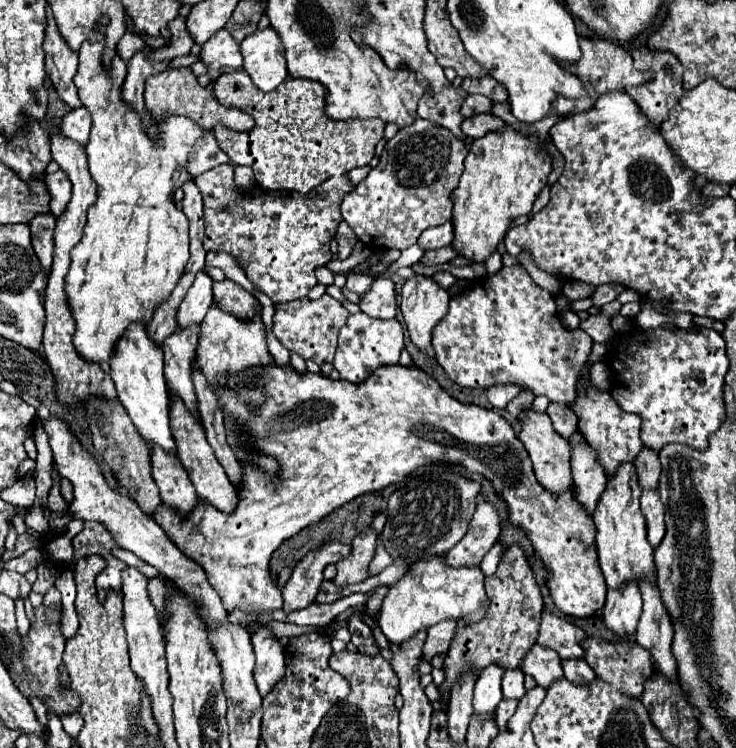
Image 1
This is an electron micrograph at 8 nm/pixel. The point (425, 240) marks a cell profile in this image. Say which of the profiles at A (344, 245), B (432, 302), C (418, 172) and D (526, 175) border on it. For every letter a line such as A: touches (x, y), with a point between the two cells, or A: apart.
A: apart
B: apart
C: touches (429, 228)
D: touches (452, 232)

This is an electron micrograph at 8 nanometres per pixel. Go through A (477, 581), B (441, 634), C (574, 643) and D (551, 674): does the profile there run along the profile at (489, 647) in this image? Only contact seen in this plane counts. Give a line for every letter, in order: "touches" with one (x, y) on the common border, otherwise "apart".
A: touches (486, 607)
B: touches (454, 638)
C: touches (539, 626)
D: touches (526, 655)

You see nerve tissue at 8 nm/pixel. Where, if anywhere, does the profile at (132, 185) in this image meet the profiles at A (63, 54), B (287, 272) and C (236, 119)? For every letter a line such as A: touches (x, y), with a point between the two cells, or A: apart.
A: touches (74, 83)
B: touches (233, 175)
C: touches (189, 119)

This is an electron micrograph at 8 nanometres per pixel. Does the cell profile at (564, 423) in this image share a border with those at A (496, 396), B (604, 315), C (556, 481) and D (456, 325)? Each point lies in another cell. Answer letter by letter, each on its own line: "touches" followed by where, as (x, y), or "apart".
A: apart
B: apart
C: touches (554, 428)
D: touches (560, 403)

